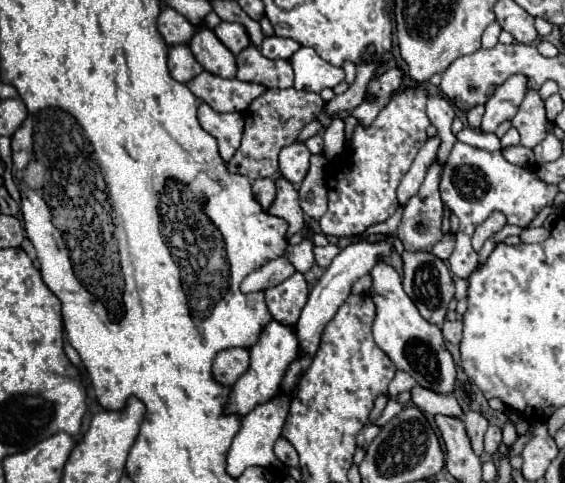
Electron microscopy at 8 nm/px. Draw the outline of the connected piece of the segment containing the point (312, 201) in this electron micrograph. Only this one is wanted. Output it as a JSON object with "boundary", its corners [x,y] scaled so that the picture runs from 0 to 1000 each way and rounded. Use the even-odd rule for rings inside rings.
{"boundary":[[[556,319],[549,327],[549,352],[531,381],[531,427],[545,451],[566,455],[577,439],[577,369],[573,369],[577,327]]]}

